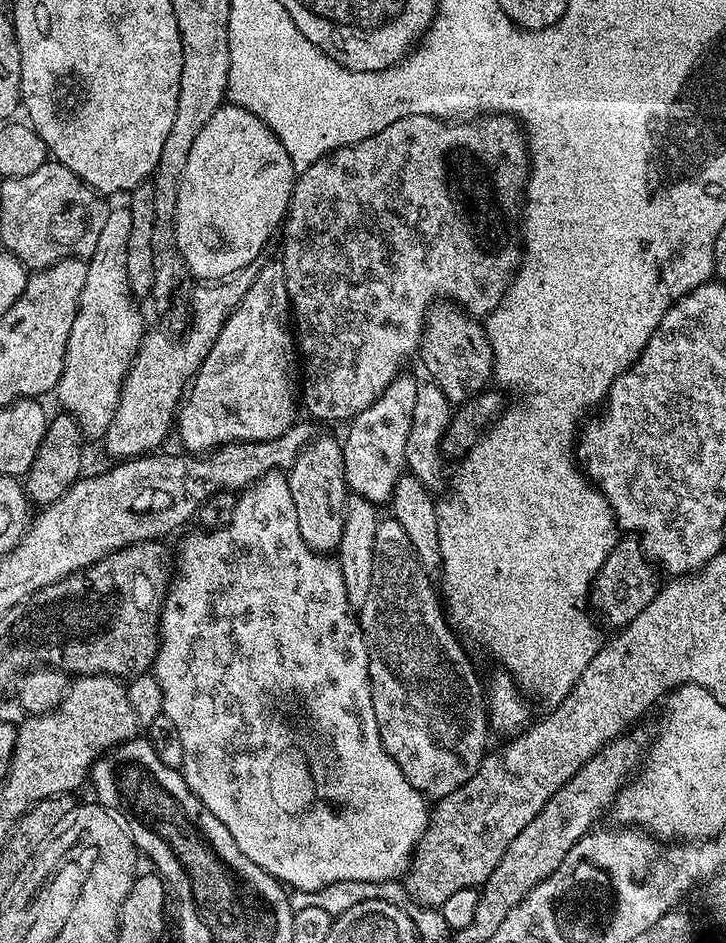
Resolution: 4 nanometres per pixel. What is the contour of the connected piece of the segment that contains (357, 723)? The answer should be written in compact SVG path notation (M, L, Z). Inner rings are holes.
M283 471L268 473L263 479L257 480L251 488L243 489L236 497L234 518L230 518L227 526L213 530L195 531L189 536L182 537L180 549L174 552L174 577L169 583L168 593L164 595L164 605L160 611L160 649L154 665L154 675L162 692L162 702L164 703L163 715L168 716L170 722L174 722L174 726L178 730L178 738L182 738L182 758L184 759L182 775L188 788L203 802L206 810L210 810L210 814L214 814L214 818L218 818L218 822L222 822L222 826L226 826L226 830L230 830L230 838L234 838L234 842L238 842L238 850L242 850L242 854L246 854L246 858L250 858L250 862L254 862L254 866L266 870L273 881L281 880L281 882L276 881L281 885L289 884L290 887L297 888L300 892L320 892L323 888L330 887L331 884L380 884L383 880L394 879L396 875L399 877L409 861L416 843L420 840L420 835L428 825L430 808L429 805L424 805L427 804L425 796L418 790L414 790L410 786L410 782L406 782L402 770L398 770L398 766L386 754L380 741L378 718L374 718L374 706L372 705L372 683L368 677L368 644L364 641L364 631L360 629L354 609L348 605L346 582L342 582L339 559L328 554L312 552L310 546L306 546L306 542L302 542L302 534L298 534L298 514L294 514L294 498L290 498L288 477Z

